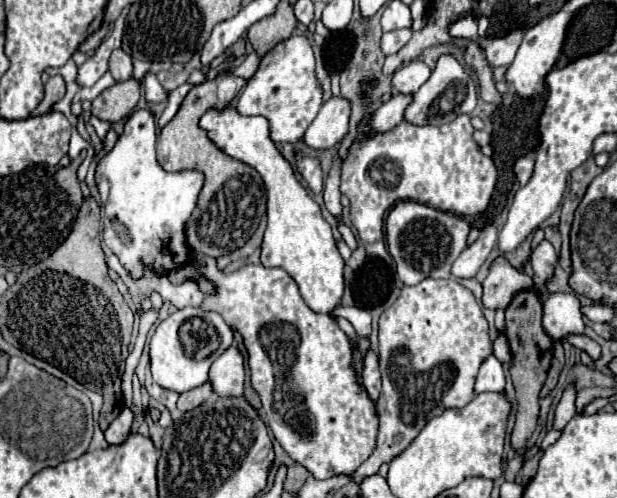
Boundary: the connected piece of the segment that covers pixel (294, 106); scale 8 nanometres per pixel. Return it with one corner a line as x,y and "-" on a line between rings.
293,34
271,48
259,64
259,70
247,80
239,96
237,112
243,116
265,116
269,122
269,136
273,142
301,142
307,126
317,116
323,104
323,90
315,76
315,56
305,36

